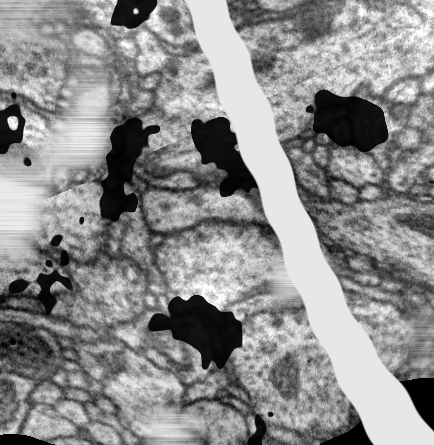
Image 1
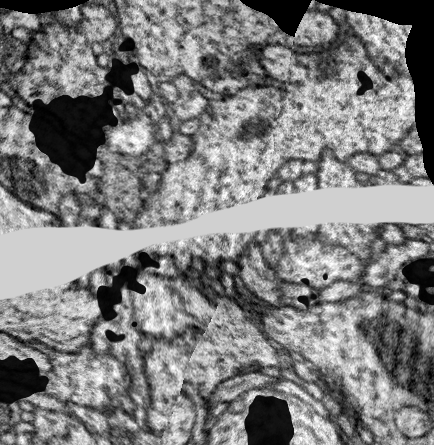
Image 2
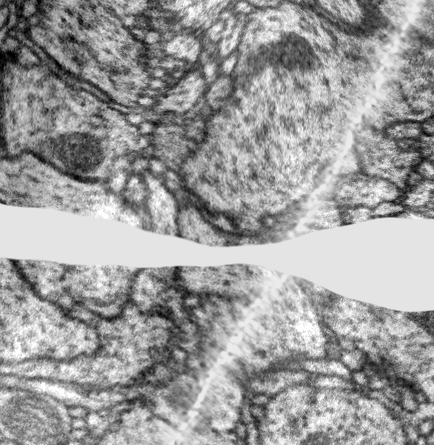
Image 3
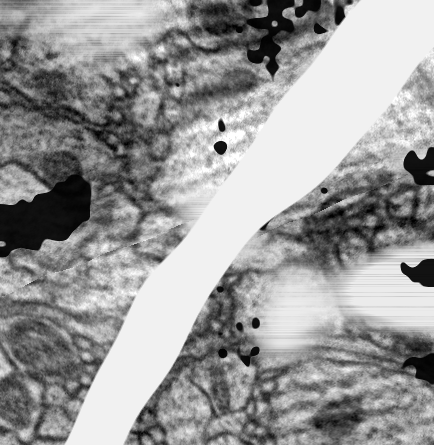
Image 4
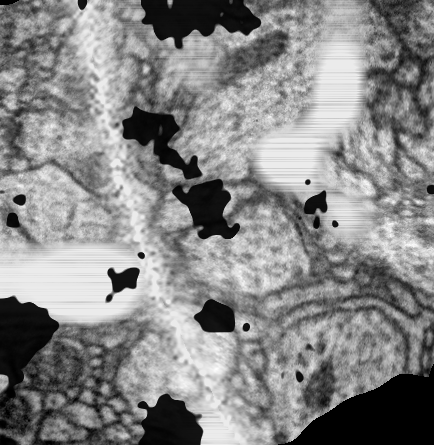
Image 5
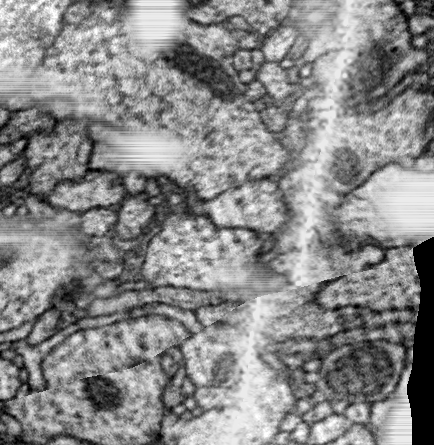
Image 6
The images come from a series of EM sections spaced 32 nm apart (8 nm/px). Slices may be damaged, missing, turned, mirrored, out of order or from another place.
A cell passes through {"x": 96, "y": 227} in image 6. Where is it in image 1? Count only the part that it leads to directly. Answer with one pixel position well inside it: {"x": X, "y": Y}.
{"x": 340, "y": 189}

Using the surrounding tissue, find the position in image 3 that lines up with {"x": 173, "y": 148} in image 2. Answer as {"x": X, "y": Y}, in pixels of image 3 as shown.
{"x": 217, "y": 94}

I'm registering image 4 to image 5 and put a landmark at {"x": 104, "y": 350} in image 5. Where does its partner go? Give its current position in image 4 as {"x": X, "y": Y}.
{"x": 94, "y": 345}

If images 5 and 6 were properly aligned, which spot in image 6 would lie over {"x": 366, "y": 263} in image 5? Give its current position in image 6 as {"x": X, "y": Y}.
{"x": 79, "y": 285}

